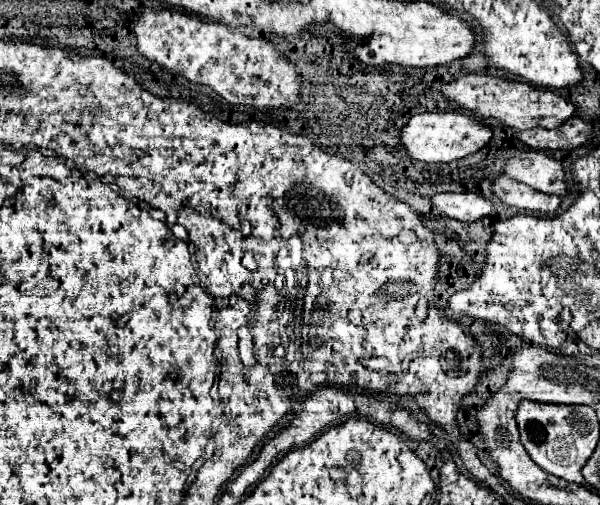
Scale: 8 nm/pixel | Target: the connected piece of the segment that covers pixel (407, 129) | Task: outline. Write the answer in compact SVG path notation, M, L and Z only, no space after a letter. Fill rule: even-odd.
M460 112L412 116L408 124L400 130L400 140L402 140L402 146L408 150L408 156L422 162L452 162L452 160L464 158L484 148L490 136L492 136L492 130L488 124L476 120L470 114L460 114Z

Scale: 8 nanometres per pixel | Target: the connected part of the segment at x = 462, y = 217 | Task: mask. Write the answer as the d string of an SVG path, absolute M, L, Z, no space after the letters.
M444 192L444 194L434 194L432 206L448 218L456 218L460 222L474 222L482 216L492 216L494 206L490 200L482 198L476 192Z

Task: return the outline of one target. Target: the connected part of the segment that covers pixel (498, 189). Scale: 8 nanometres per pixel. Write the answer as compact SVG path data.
M498 176L492 182L492 194L496 200L506 206L514 206L518 210L528 212L556 212L560 208L558 196L548 196L540 190L534 190L522 182L516 182L506 176Z

